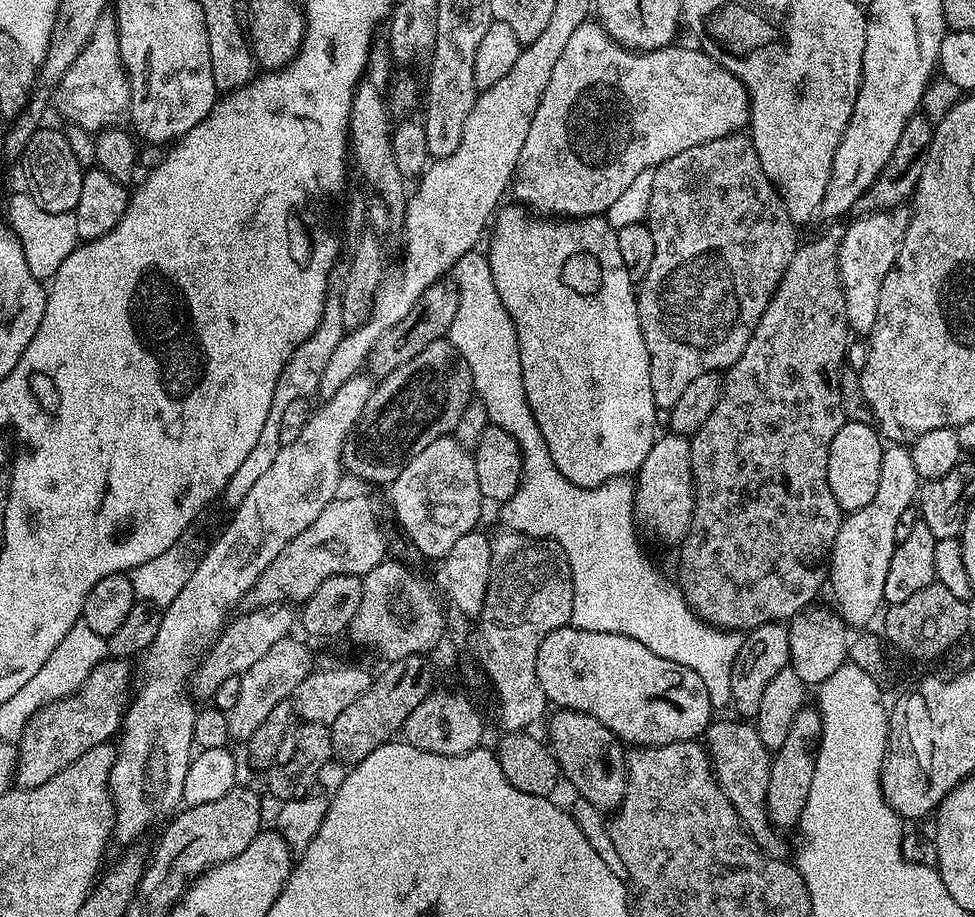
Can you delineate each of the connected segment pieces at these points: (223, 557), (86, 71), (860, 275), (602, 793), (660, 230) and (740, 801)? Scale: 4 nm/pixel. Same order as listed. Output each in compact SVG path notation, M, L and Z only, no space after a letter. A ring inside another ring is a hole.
M358 374L350 378L350 382L346 382L346 386L338 390L338 394L327 397L317 412L315 409L309 415L302 434L291 444L280 446L278 458L270 462L270 470L266 470L266 474L262 474L262 478L258 478L258 482L250 486L250 494L246 494L246 498L242 498L242 502L235 505L233 512L236 513L233 514L232 521L221 530L220 537L205 550L204 557L194 564L189 580L178 596L163 609L158 634L152 645L142 653L139 661L144 681L141 682L136 697L134 692L127 705L122 727L118 732L120 744L115 745L116 761L108 779L108 790L114 805L114 836L115 839L120 839L124 846L136 842L147 828L154 827L156 823L159 825L181 807L182 782L186 782L188 763L194 755L192 735L198 711L196 706L192 706L193 701L188 693L190 681L205 651L212 647L229 619L228 611L243 596L245 599L251 593L266 566L270 566L270 562L274 562L274 558L278 558L278 554L282 554L282 550L286 550L286 546L290 546L290 542L294 542L294 538L298 538L298 534L302 534L302 530L314 523L318 514L322 514L322 510L326 510L326 506L337 499L341 491L339 488L344 444L356 427L356 420L362 414L373 387L374 382L369 375Z
M106 14L98 18L98 26L94 26L90 42L86 42L82 54L74 58L70 70L66 70L66 74L60 79L60 86L55 89L54 96L60 99L57 104L55 101L54 108L65 116L68 124L81 127L82 130L93 134L123 125L129 119L132 91L118 46L115 15Z
M904 206L875 211L869 216L858 217L852 225L849 223L840 243L840 281L844 287L844 296L848 300L850 328L853 333L868 334L872 331L878 318L878 294L882 290L886 274L890 274L898 258L898 250L902 246L910 215L909 209Z
M573 708L553 711L547 717L547 724L547 743L556 755L556 761L560 763L563 779L572 783L575 795L590 802L590 806L599 812L615 813L624 801L628 785L628 757L622 741L606 726L602 726L598 718L585 712L575 712Z
M733 134L723 136L720 140L711 140L702 146L690 146L690 150L682 150L682 154L674 154L674 158L653 168L651 174L653 185L646 223L654 234L654 262L650 262L650 270L645 274L644 279L639 281L636 305L640 315L642 338L646 342L646 350L650 358L650 390L654 394L654 402L657 409L671 410L674 402L682 398L686 386L694 382L694 378L699 378L701 374L707 372L720 372L731 368L734 361L742 354L742 350L746 350L746 342L750 342L762 314L768 309L776 287L782 282L790 266L790 258L797 250L798 228L793 224L783 200L780 199L776 185L761 170L756 147L752 145L747 135Z
M713 719L702 740L708 755L712 757L712 771L716 774L720 788L728 801L736 807L741 820L751 822L759 812L761 815L765 811L764 799L770 786L773 753L764 745L751 723L736 720Z

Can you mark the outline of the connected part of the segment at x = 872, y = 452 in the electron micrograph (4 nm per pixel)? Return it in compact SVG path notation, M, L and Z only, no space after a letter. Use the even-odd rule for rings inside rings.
M845 419L838 434L834 434L828 455L828 481L841 513L857 512L862 506L870 506L878 494L884 449L879 431L869 422Z

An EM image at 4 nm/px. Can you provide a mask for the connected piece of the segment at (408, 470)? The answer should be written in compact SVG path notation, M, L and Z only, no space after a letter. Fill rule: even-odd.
M443 436L426 450L419 452L414 459L398 474L398 478L390 485L392 491L392 508L396 511L396 520L404 527L403 535L411 540L421 557L443 561L450 554L454 542L462 538L462 534L473 531L480 520L480 504L482 497L478 490L478 474L474 470L474 455L460 445L452 436Z

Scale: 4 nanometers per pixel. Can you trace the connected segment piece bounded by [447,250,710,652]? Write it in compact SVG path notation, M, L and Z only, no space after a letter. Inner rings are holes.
M480 250L462 254L454 269L455 276L454 285L460 294L460 301L447 339L466 358L466 366L470 366L472 387L478 401L486 408L488 422L506 430L506 434L510 434L514 442L518 442L520 457L524 459L520 489L499 505L500 520L504 523L501 525L509 532L521 532L535 536L538 540L554 540L562 546L562 550L568 555L574 582L571 627L629 636L645 644L646 650L652 652L657 652L662 646L671 646L677 630L694 634L697 638L704 637L710 625L705 620L694 618L693 613L686 610L683 595L678 594L675 587L664 588L659 574L648 565L648 560L636 541L638 524L634 519L633 481L617 478L599 484L596 488L583 488L574 486L574 482L567 480L558 466L554 466L554 458L550 458L542 430L538 430L538 422L534 422L532 411L526 402L516 327L506 306L502 306L502 298L498 298L498 286L494 286L494 274L490 274L487 255Z

